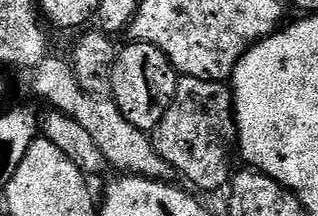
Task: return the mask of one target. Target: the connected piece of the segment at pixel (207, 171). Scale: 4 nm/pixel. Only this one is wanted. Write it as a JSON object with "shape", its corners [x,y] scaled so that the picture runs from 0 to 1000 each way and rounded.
{"shape":[[[569,356],[553,389],[547,463],[535,500],[522,500],[522,537],[475,606],[478,681],[535,759],[535,778],[557,810],[569,806],[591,843],[607,843],[629,880],[692,880],[720,856],[733,819],[730,713],[748,694],[748,625],[742,611],[742,500],[730,421],[708,384],[623,370],[619,361]]]}

